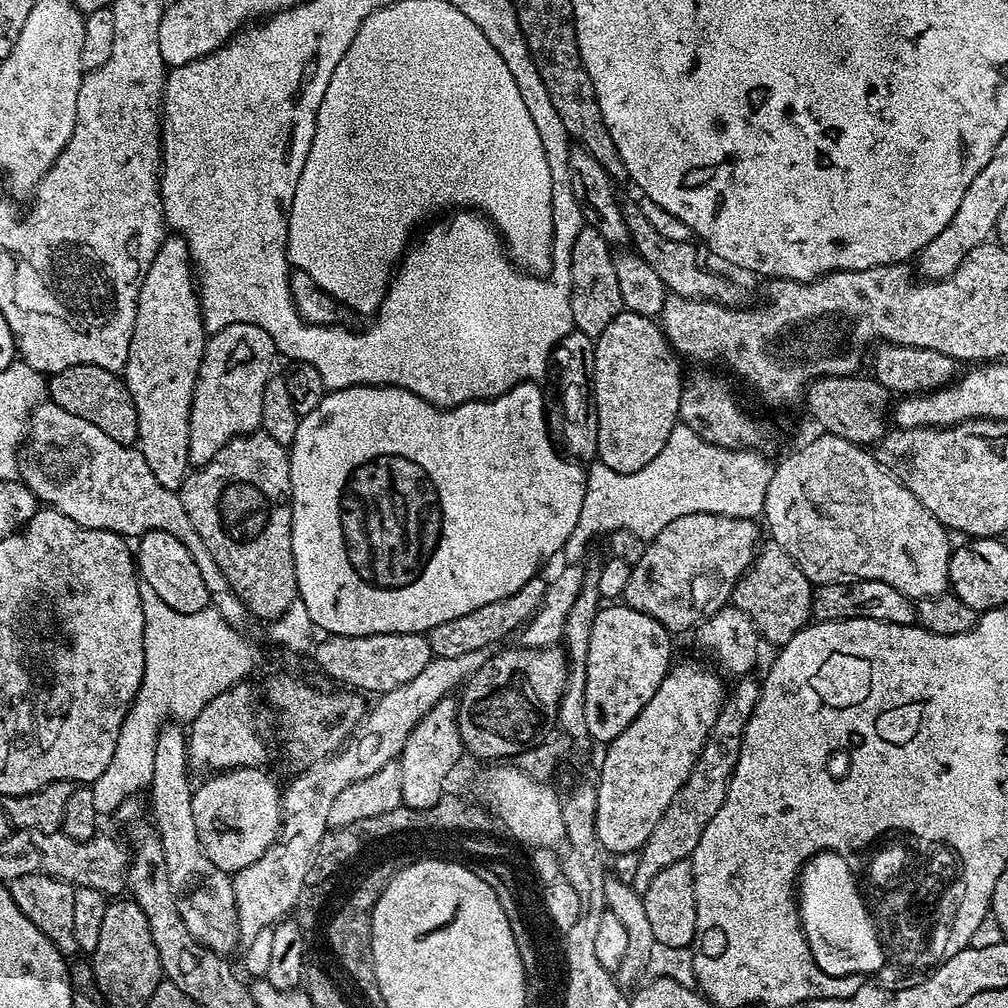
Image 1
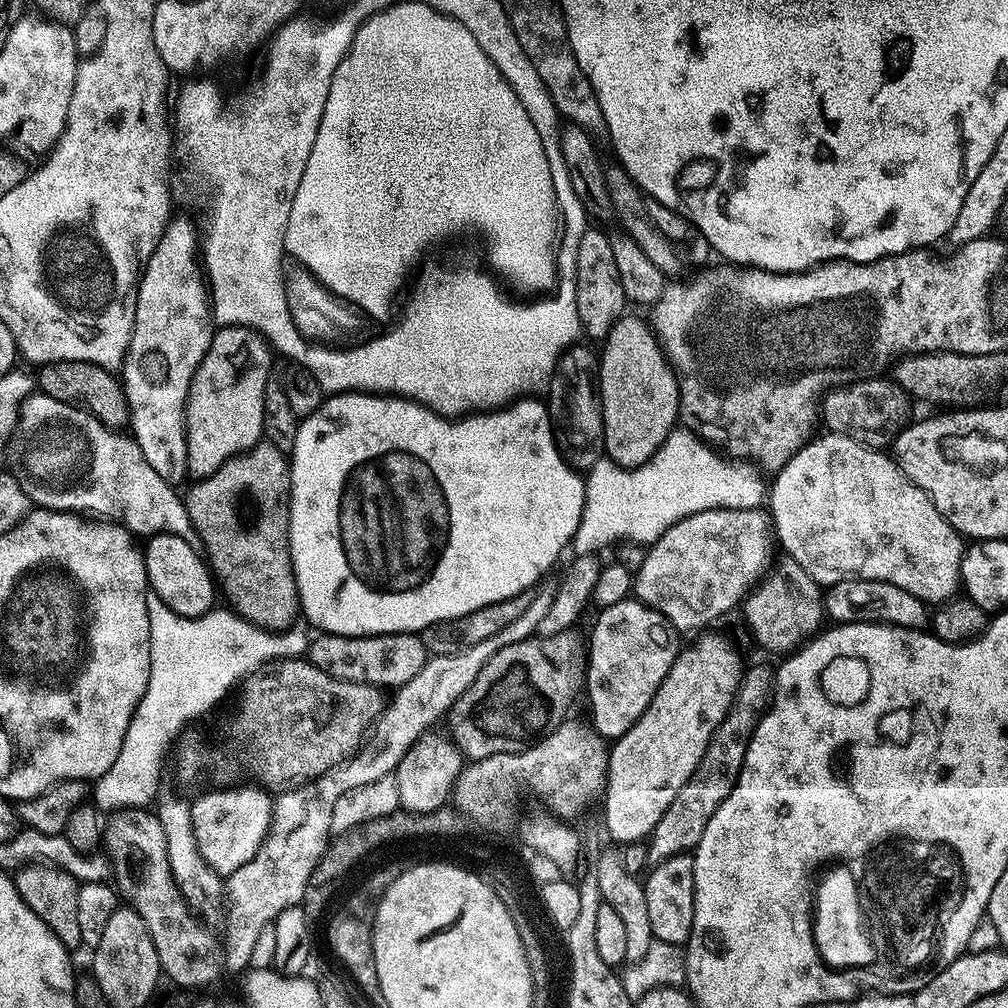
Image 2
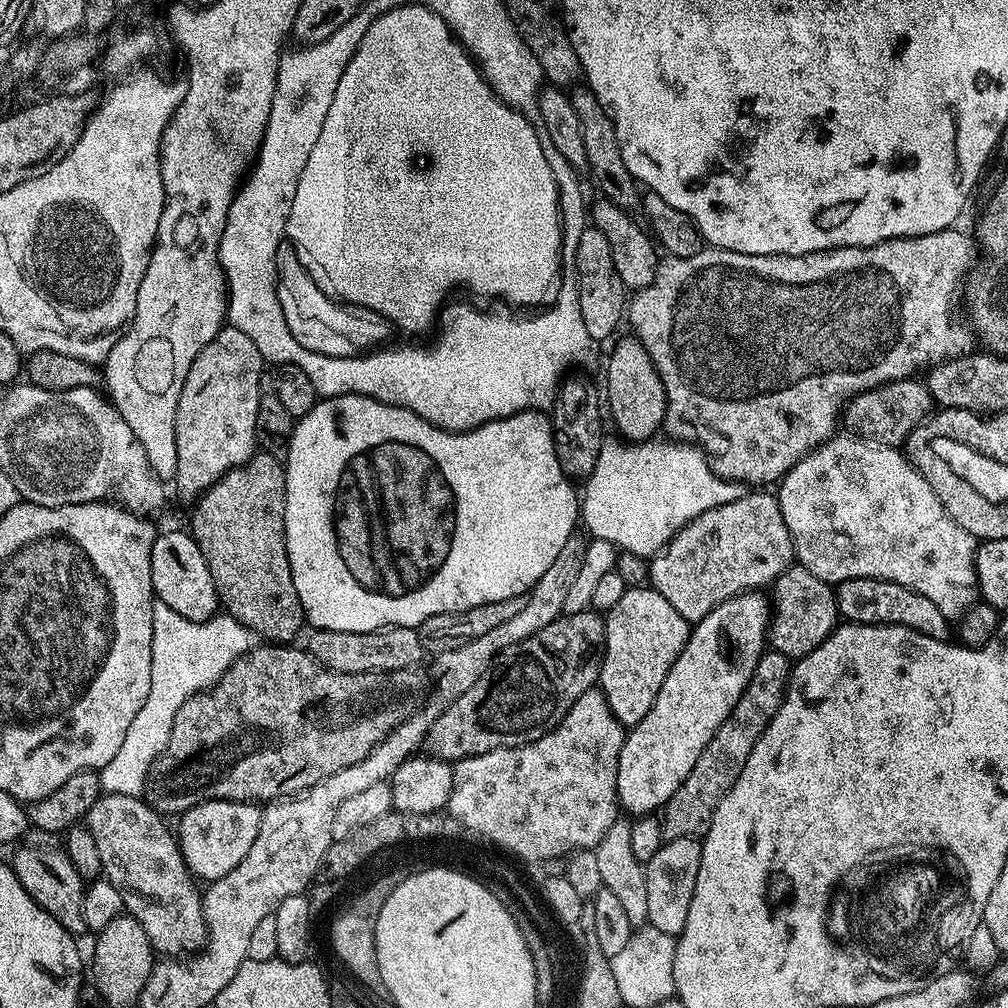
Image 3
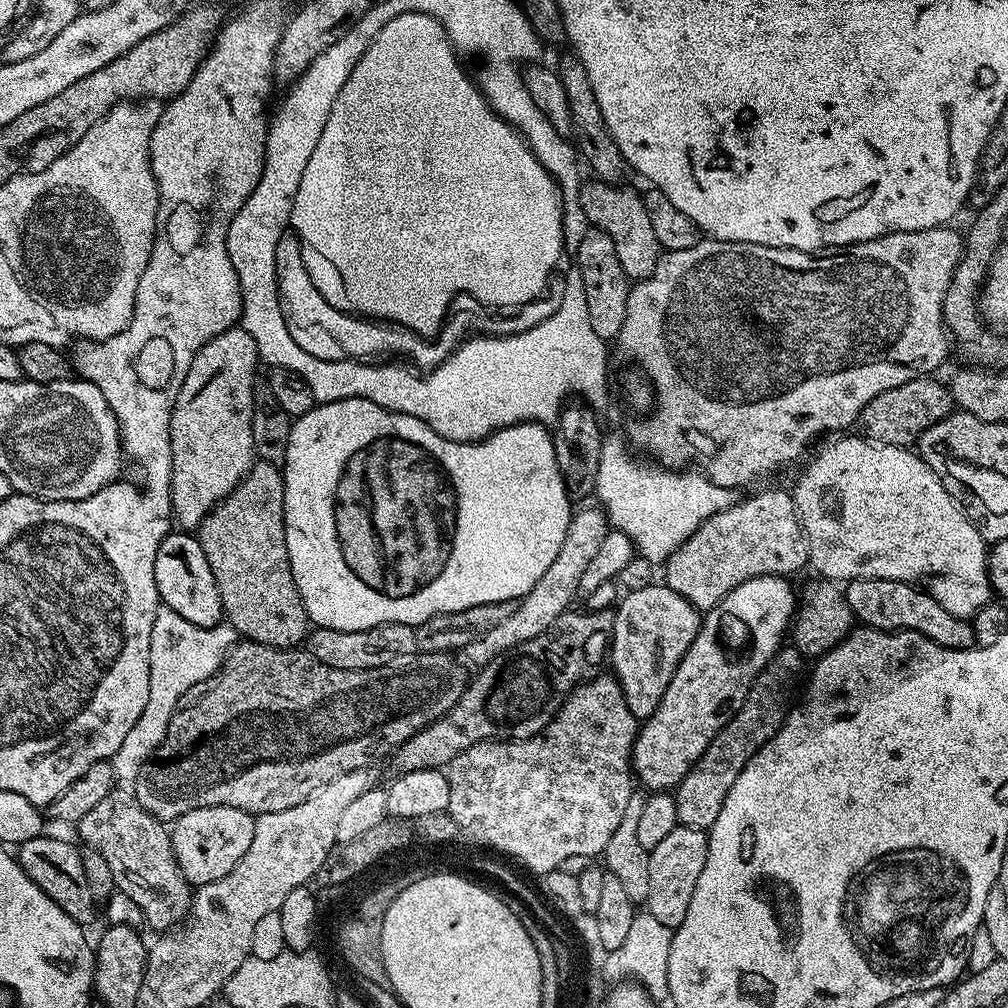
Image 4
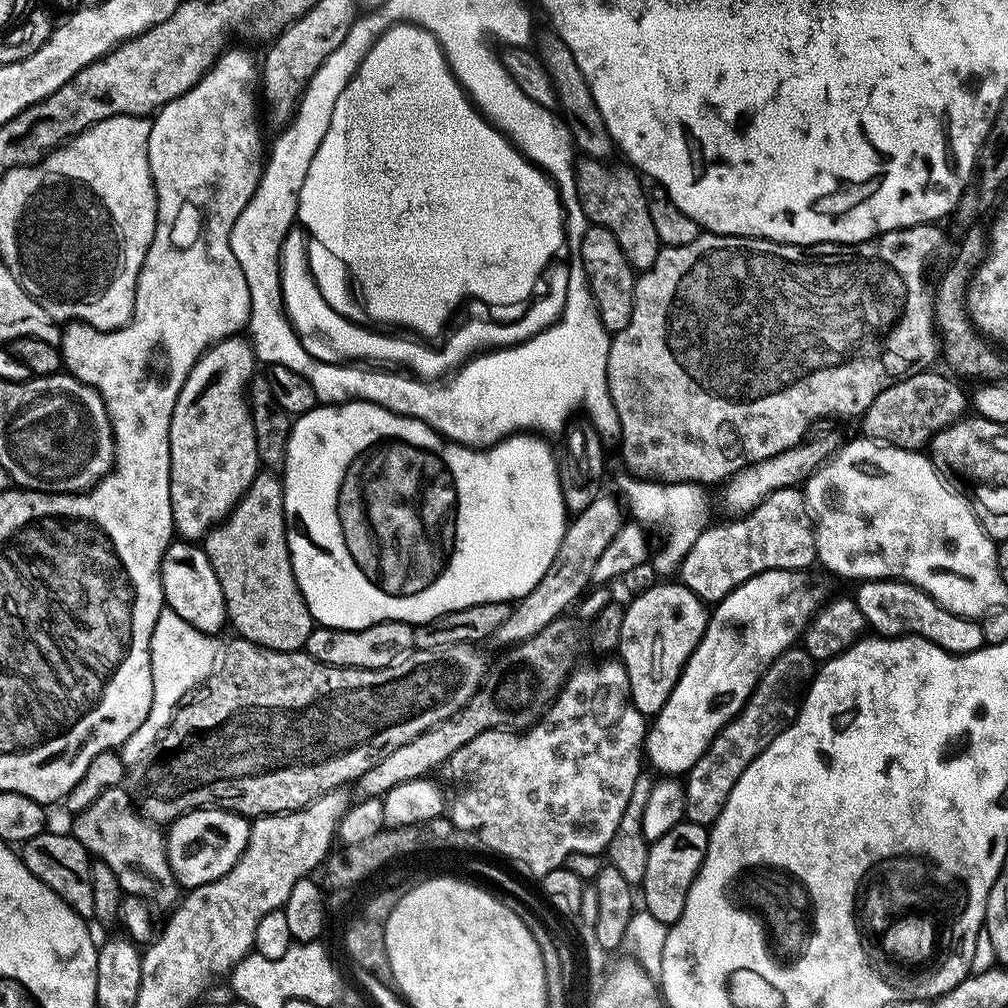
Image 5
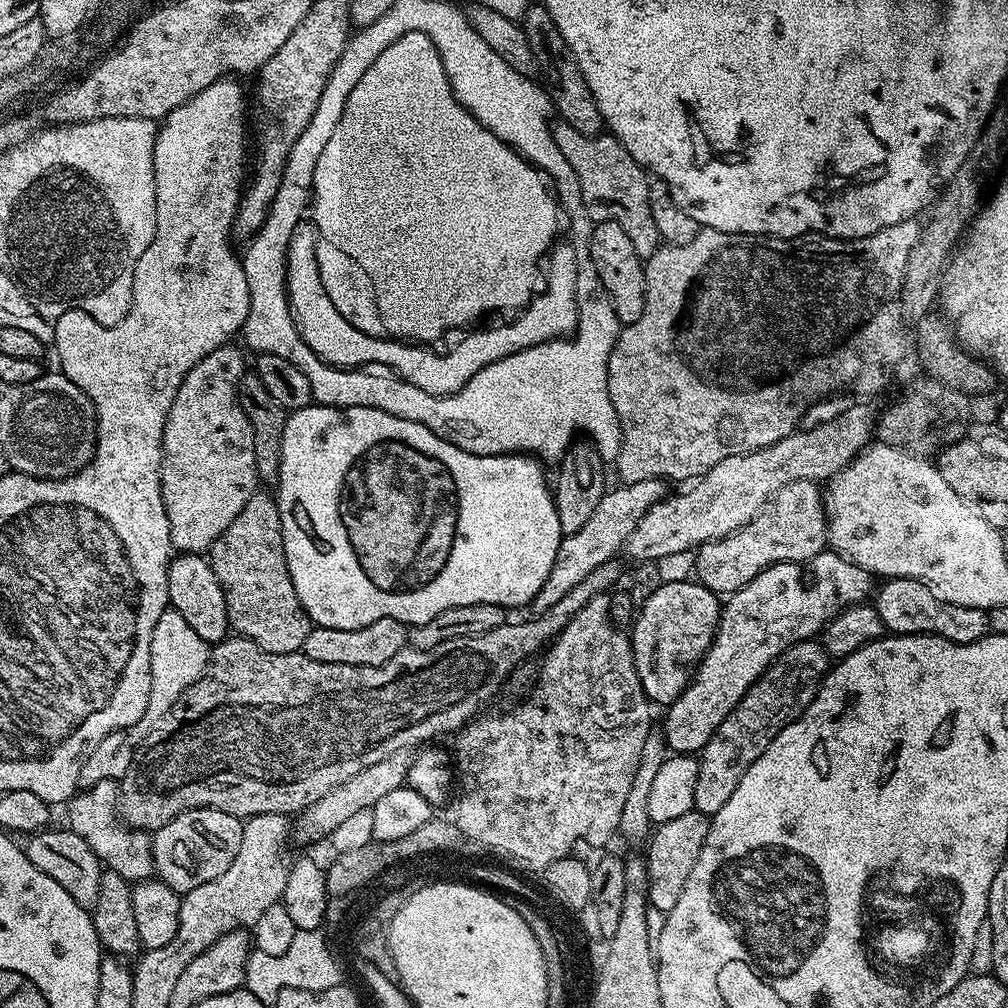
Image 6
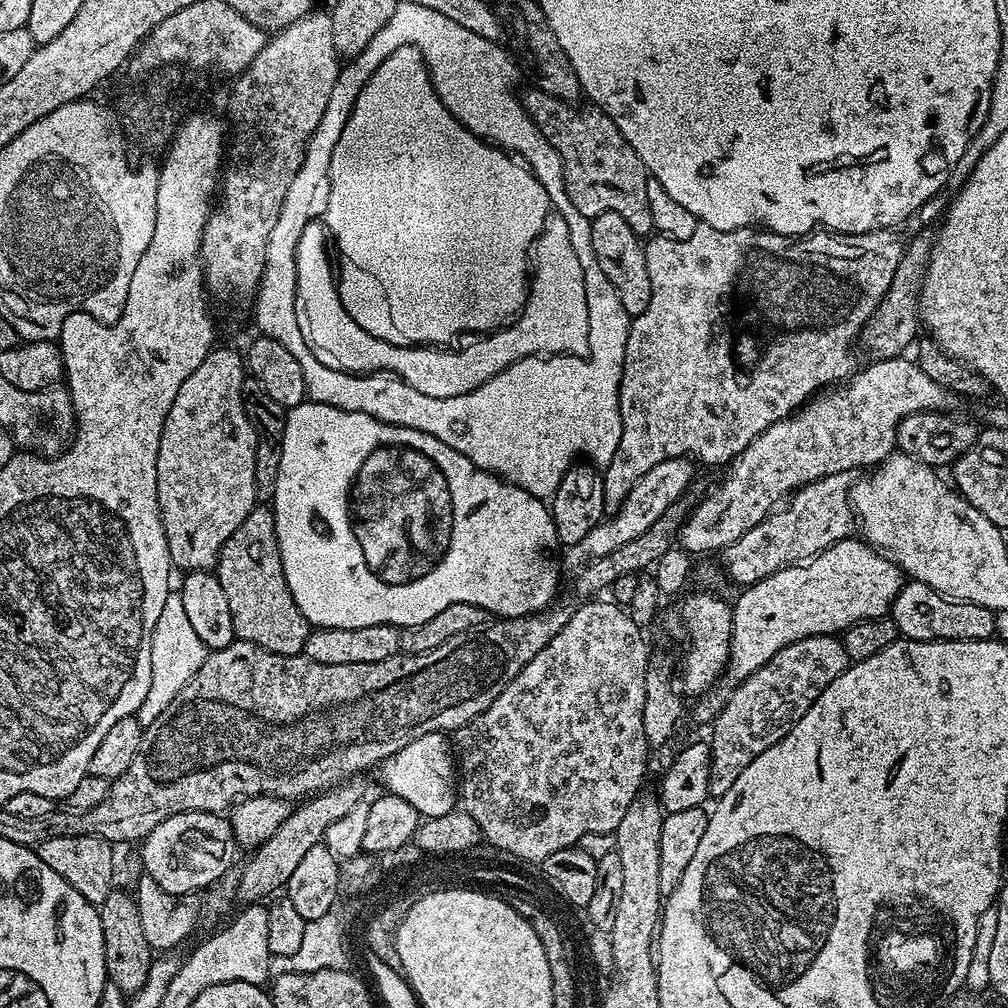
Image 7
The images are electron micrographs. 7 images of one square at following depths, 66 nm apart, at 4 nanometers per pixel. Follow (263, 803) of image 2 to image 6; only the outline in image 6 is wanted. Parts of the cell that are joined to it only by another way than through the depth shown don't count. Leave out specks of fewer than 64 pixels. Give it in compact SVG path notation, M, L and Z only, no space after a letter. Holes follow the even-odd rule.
M195 808L178 814L178 818L166 822L166 826L152 836L155 875L181 894L194 890L194 886L202 886L202 882L210 882L210 878L218 878L218 874L234 862L234 854L238 854L238 846L242 846L243 829L241 817L222 810Z

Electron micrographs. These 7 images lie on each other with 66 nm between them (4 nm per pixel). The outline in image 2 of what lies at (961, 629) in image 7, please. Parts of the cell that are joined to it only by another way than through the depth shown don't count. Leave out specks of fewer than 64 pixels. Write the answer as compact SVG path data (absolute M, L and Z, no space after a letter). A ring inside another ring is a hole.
M843 580L827 585L824 610L829 621L836 624L893 624L899 628L923 629L929 623L930 612L923 600L881 580Z

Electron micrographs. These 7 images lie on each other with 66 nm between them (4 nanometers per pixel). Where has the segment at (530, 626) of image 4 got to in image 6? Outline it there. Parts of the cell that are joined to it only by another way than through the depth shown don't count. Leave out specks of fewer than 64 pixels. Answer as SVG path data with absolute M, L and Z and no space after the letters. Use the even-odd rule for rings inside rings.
M660 478L643 480L627 486L619 486L620 488L614 489L613 492L612 489L605 491L602 502L598 502L598 510L594 510L586 526L582 526L582 530L578 530L577 533L561 539L558 554L554 558L554 566L550 566L547 582L533 598L531 611L534 610L533 613L539 614L554 606L554 602L562 602L564 595L574 590L574 586L578 586L578 582L582 582L582 578L586 578L590 570L613 559L617 555L616 551L619 548L621 551L627 545L630 534L634 534L638 522L642 522L642 518L655 504L665 499L664 482Z

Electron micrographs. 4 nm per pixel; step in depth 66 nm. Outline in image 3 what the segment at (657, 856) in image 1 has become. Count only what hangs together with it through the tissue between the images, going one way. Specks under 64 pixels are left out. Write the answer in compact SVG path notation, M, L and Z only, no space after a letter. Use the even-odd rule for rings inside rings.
M766 650L758 658L758 666L754 666L754 674L742 690L742 698L738 698L738 706L734 706L732 716L718 726L714 738L706 742L706 750L698 754L698 762L694 762L694 770L686 774L686 782L674 790L667 804L662 809L664 835L669 840L686 838L687 836L703 837L707 832L722 798L738 782L738 774L742 774L742 766L746 766L746 758L750 758L750 750L754 750L754 742L762 738L766 726L778 714L784 701L784 692L788 689L788 678L792 675L793 661L780 652Z

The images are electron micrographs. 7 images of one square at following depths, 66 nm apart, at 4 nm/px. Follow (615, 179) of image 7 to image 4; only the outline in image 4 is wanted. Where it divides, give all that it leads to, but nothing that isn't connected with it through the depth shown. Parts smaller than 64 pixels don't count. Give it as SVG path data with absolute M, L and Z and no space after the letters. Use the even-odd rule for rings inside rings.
M592 178L589 184L588 181L581 183L580 201L589 225L610 234L610 242L614 242L614 250L618 250L622 270L629 281L635 282L654 274L654 266L660 261L662 249L654 234L654 225L650 223L650 214L646 214L643 195L632 188L623 188L624 186L620 182L608 183Z

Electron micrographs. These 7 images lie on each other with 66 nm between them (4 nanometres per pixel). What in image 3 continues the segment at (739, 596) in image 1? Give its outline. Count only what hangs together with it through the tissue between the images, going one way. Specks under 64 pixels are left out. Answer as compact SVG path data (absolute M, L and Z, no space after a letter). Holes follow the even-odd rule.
M799 562L793 563L771 585L770 619L766 633L771 651L780 652L789 658L810 654L810 650L822 646L828 635L836 631L840 619L833 585L810 574L810 570L806 570Z

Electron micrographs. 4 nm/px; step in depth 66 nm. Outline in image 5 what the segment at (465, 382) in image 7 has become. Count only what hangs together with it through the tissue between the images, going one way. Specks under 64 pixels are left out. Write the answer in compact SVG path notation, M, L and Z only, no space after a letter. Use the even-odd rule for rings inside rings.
M294 226L286 234L280 251L280 289L284 295L284 311L288 313L288 321L292 324L302 346L315 360L329 362L385 360L388 363L385 365L399 366L411 373L413 377L425 382L436 382L455 373L474 356L497 348L513 348L516 344L527 344L530 338L547 333L549 326L555 324L564 313L566 290L570 286L570 273L567 263L556 262L551 265L547 273L548 289L545 290L544 296L537 295L523 309L525 312L517 320L508 320L505 324L499 324L496 320L472 320L469 324L462 325L441 348L431 348L428 345L431 343L421 342L416 338L405 338L400 334L383 336L380 333L383 331L373 330L371 327L347 320L342 314L338 314L338 310L330 306L330 302L326 302L326 298L322 298L322 290L318 290L316 279L312 277L310 270L308 241L304 229L299 226Z

